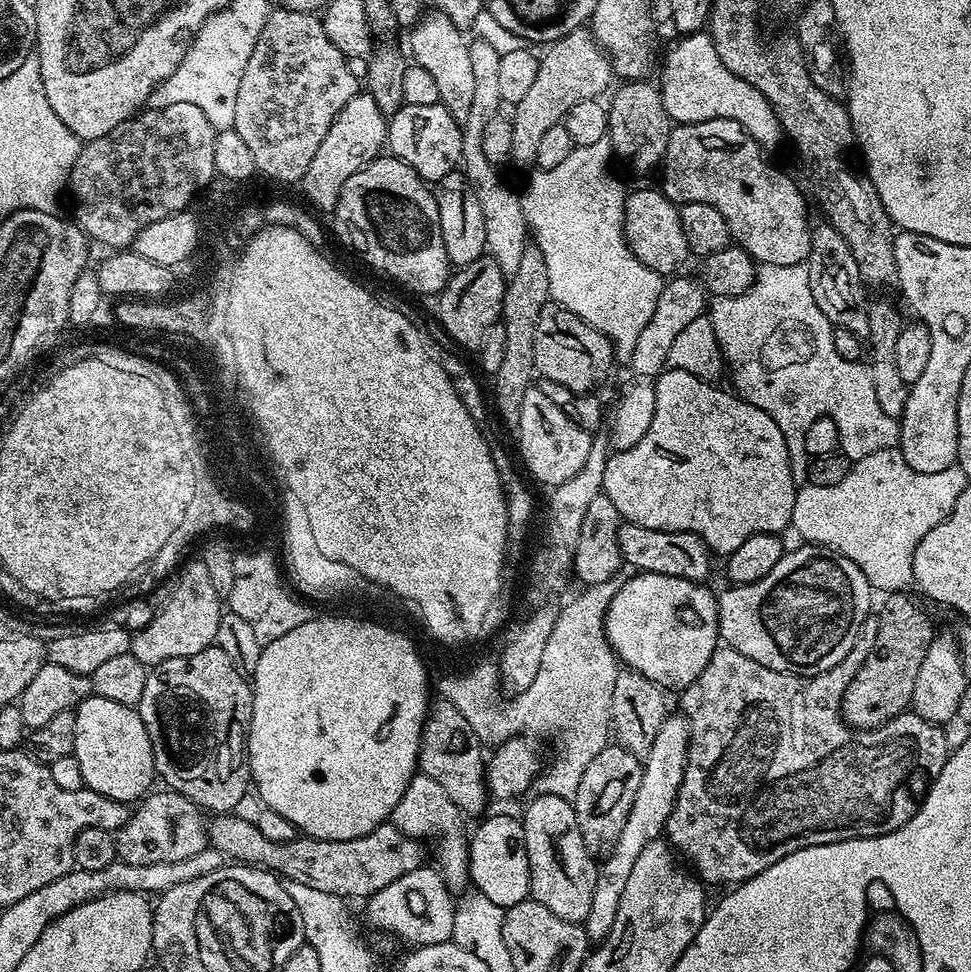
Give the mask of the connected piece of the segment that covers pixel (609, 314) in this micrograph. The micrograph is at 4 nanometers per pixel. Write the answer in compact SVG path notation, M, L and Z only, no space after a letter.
M607 135L598 138L598 142L590 142L590 146L577 144L559 166L533 171L533 176L528 180L528 189L522 192L520 201L531 239L540 247L542 258L546 260L551 299L607 336L614 345L617 357L628 358L634 350L638 334L650 320L658 303L662 278L650 270L650 266L642 266L624 240L626 188L612 173L612 164L614 153Z

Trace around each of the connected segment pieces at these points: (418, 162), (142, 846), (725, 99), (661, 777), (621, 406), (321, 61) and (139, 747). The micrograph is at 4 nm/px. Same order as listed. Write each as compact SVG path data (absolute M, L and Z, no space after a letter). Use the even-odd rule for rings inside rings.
M405 104L391 113L388 120L386 148L391 155L406 162L425 182L446 178L460 168L462 158L462 125L453 118L446 106L410 106Z
M153 791L145 795L135 805L127 822L115 833L116 854L123 863L134 866L154 866L154 862L182 862L182 858L190 858L193 854L198 854L198 850L209 847L208 828L206 820L200 817L203 816L201 809L197 808L193 800L186 798L180 792L163 791Z
M687 33L678 39L664 60L658 79L663 106L673 123L736 121L765 150L771 150L783 141L783 128L769 100L755 86L726 69L709 33Z
M669 714L662 722L662 730L654 737L654 746L650 746L650 754L643 757L642 782L638 782L638 790L634 794L634 806L630 806L630 814L626 814L626 826L622 826L622 834L618 834L618 842L599 861L594 878L594 899L590 905L590 914L584 919L584 929L589 941L605 940L610 934L610 926L614 926L614 918L618 918L618 902L622 902L622 894L626 890L626 878L630 878L630 869L638 854L651 840L661 839L668 823L670 810L674 810L676 795L684 777L684 767L688 757L688 721L680 714Z
M636 380L624 388L624 393L616 400L606 420L608 440L603 434L597 435L592 442L590 454L586 454L586 462L574 474L574 478L566 478L566 482L555 485L551 489L552 497L548 500L548 544L549 549L555 550L562 558L574 558L578 538L582 534L582 518L586 514L586 506L601 495L604 486L604 463L608 460L610 449L617 452L626 450L638 442L642 442L642 434L650 430L650 422L654 422L654 398L656 397L656 381ZM609 444L609 448L608 448Z
M277 7L269 11L266 26L254 42L254 54L242 70L242 82L238 82L238 99L234 105L232 128L246 142L254 166L260 176L269 176L272 180L281 180L284 184L303 181L306 166L310 166L330 122L338 118L338 110L350 102L358 91L358 81L350 74L347 59L341 56L338 46L330 42L324 29L323 19L310 12L299 12L289 8Z
M95 694L77 704L74 711L74 754L78 758L78 766L82 766L84 787L111 800L139 801L153 787L152 780L156 776L152 743L139 711Z

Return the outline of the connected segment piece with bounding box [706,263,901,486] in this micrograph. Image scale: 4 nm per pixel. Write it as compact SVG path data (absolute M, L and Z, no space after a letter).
M807 263L794 266L760 264L756 270L756 281L750 290L737 296L715 297L707 305L706 319L714 326L723 363L727 371L728 368L732 371L731 387L736 395L758 406L758 410L766 410L766 414L778 422L778 430L782 430L782 438L786 438L790 478L794 478L797 486L808 483L810 457L804 448L804 435L820 416L829 416L838 426L839 451L849 461L861 460L866 458L866 454L894 448L901 443L899 419L886 414L886 410L882 410L878 404L871 371L865 365L863 368L860 360L842 358L834 347L834 325L828 321L826 314L822 314L822 310L818 310L818 302L814 302Z

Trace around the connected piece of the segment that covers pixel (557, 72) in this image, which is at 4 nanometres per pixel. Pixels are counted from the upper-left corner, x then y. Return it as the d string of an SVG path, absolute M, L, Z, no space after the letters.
M587 27L575 28L562 39L554 40L547 45L540 56L538 75L534 77L529 92L510 112L510 119L514 126L510 145L511 163L535 165L538 145L546 130L561 123L570 106L574 106L574 102L603 97L603 92L609 91L608 83L611 80L614 80L612 61Z

